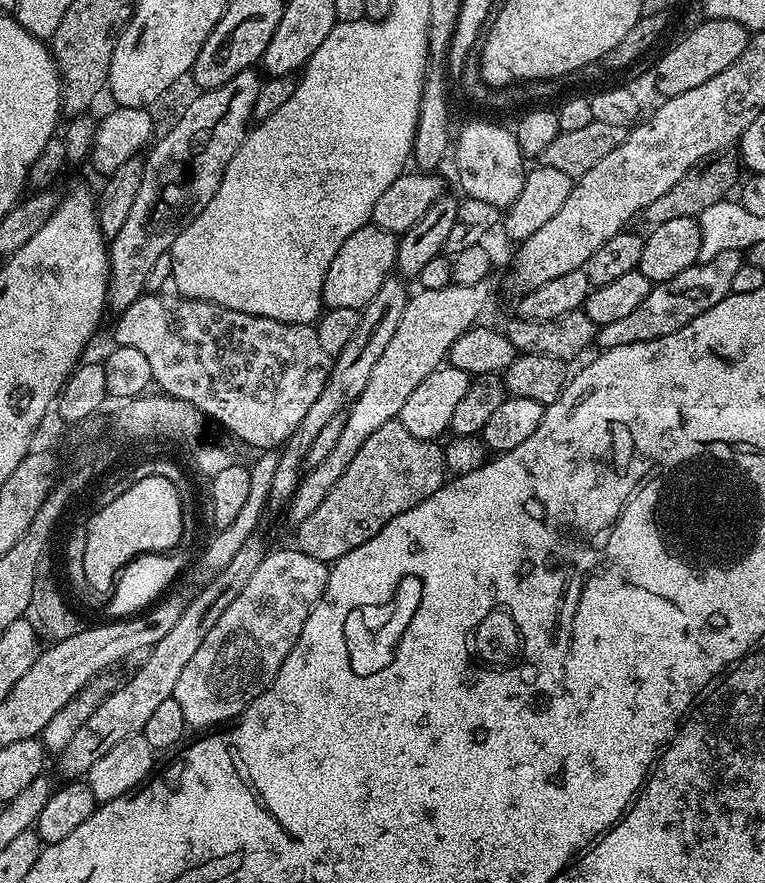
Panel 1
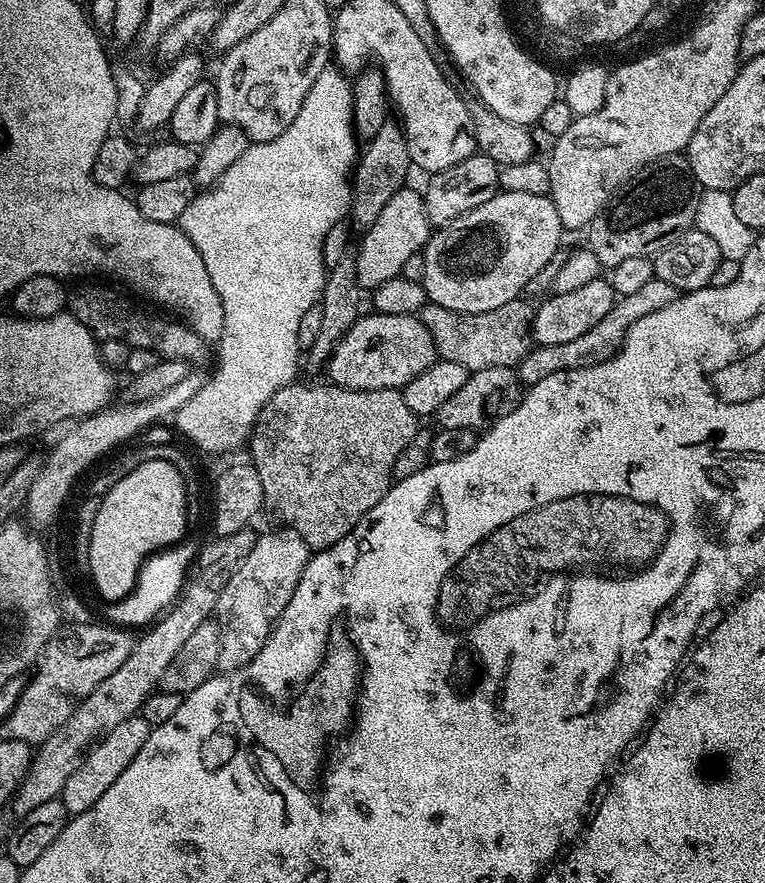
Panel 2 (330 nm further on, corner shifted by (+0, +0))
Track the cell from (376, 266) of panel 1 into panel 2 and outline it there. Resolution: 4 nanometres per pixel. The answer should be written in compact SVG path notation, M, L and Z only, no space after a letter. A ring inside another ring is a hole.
M411 186L400 188L398 194L394 194L394 198L390 198L390 202L386 202L386 206L379 212L378 218L372 225L363 229L361 236L364 237L360 240L360 249L355 249L356 273L358 274L358 282L361 289L371 290L377 288L382 286L382 282L390 282L390 278L401 275L406 266L406 261L410 258L410 254L424 251L424 245L428 243L429 235L430 225L423 195L417 189L415 192Z

